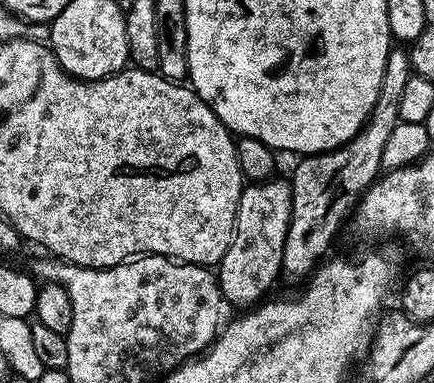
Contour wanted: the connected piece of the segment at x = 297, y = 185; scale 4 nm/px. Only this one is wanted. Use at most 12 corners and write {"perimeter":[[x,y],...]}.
{"perimeter":[[386,54],[379,97],[351,141],[298,158],[281,274],[300,284],[382,174],[415,74]]}

